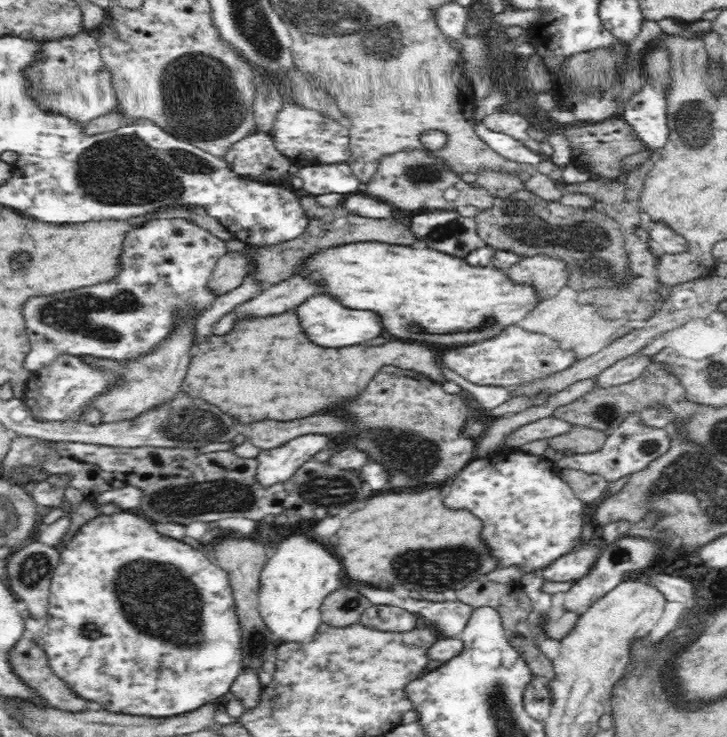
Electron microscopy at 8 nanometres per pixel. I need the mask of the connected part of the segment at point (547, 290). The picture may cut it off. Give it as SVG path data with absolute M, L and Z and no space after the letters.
M537 254L533 257L524 257L518 264L508 270L508 276L516 280L516 284L532 284L535 292L540 294L540 301L553 299L566 286L569 268L562 260Z

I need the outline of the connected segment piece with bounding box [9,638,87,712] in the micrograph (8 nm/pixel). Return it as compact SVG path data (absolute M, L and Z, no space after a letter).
M21 638L10 650L10 663L16 676L19 676L24 684L27 684L40 699L50 706L67 712L79 712L86 708L86 699L78 697L58 675L56 675L51 666L48 666L49 660L46 660L45 650L41 646L34 644L32 640Z

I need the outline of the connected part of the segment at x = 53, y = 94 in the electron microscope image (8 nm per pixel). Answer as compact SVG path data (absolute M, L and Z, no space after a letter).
M93 32L74 37L42 42L42 58L26 68L34 99L44 113L63 114L80 126L99 116L118 111L119 104L112 88L111 72L103 61L100 45Z

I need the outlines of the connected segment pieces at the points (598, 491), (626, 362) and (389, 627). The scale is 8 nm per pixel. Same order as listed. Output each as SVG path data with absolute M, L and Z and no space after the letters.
M563 468L560 471L561 479L567 482L574 494L584 503L598 500L607 492L608 481L599 474L588 474L581 470Z
M633 354L616 361L610 368L595 378L595 387L615 387L639 378L651 363L650 357Z
M372 605L365 610L359 623L386 632L408 632L415 628L416 617L397 606Z

